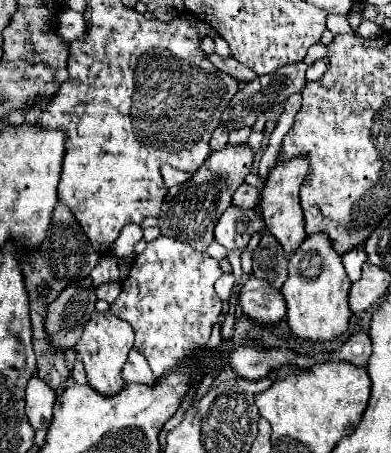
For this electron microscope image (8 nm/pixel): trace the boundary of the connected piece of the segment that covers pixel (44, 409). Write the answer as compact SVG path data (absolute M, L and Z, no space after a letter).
M33 376L27 384L27 396L25 396L25 414L33 430L49 426L53 404L55 404L55 392L41 378Z

